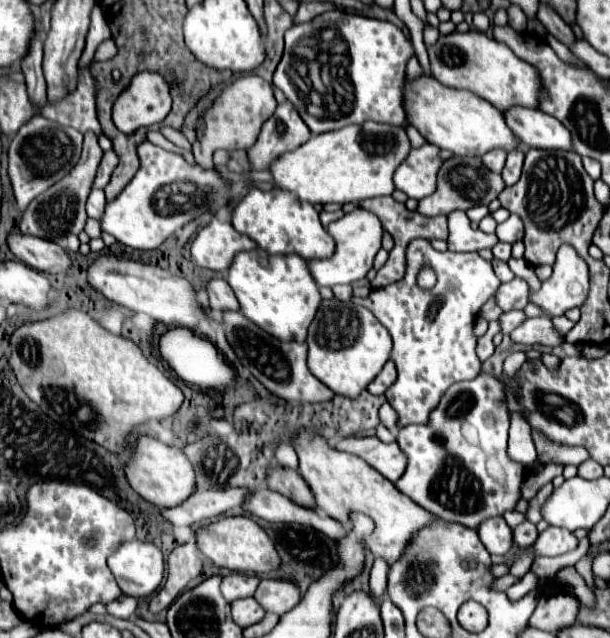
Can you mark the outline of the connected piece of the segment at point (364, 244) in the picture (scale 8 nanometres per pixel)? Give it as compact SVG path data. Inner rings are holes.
M356 206L352 212L344 214L340 220L334 220L328 226L328 234L336 240L336 252L328 260L310 262L310 272L318 286L334 286L334 284L350 284L354 280L362 280L366 272L372 268L374 256L382 248L382 224L376 214Z

